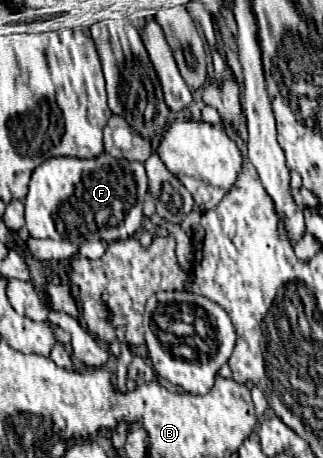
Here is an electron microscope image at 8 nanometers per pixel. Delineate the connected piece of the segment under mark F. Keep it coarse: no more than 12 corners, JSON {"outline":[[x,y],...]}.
{"outline":[[49,158],[25,198],[31,238],[127,240],[145,164]]}

